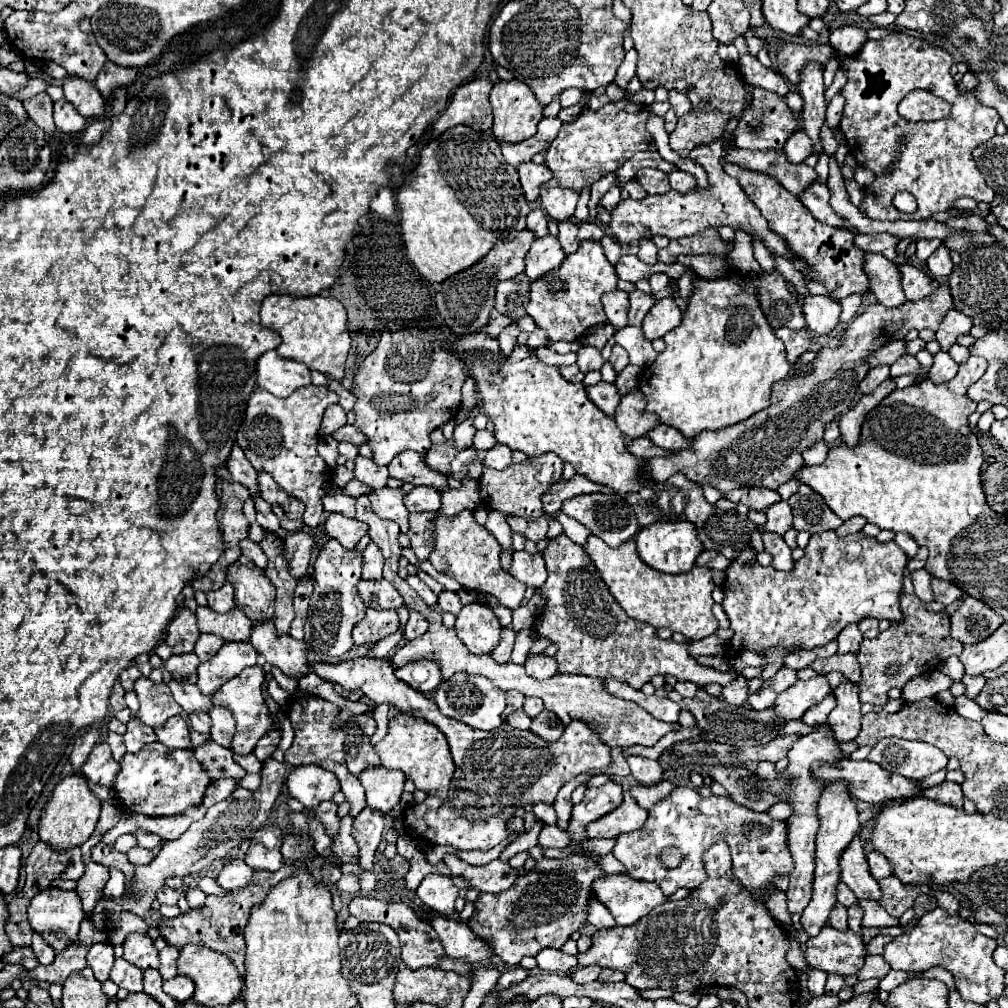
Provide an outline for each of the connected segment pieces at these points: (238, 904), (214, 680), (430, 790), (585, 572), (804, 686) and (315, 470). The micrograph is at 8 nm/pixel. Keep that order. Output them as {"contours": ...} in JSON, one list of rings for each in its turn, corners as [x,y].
{"contours":[[[[282,865],[280,871],[254,871],[254,883],[250,883],[246,889],[242,891],[232,891],[230,895],[226,897],[214,897],[214,895],[208,895],[206,897],[206,905],[202,909],[192,909],[180,917],[174,917],[174,919],[168,919],[166,923],[160,925],[160,931],[162,931],[162,937],[182,949],[184,945],[188,943],[194,943],[194,945],[200,945],[200,947],[208,947],[208,949],[214,949],[218,953],[224,953],[238,969],[240,977],[244,979],[246,977],[246,969],[244,969],[244,951],[246,951],[246,945],[244,945],[244,927],[248,923],[248,915],[252,911],[252,907],[260,905],[262,899],[276,887],[276,883],[284,881],[290,877],[292,871],[298,871],[296,865]]],[[[224,643],[216,657],[198,665],[198,687],[204,695],[212,695],[226,681],[240,675],[242,669],[258,663],[258,653],[252,643]]],[[[398,713],[394,719],[390,719],[386,737],[378,741],[374,749],[386,769],[400,769],[406,775],[406,779],[414,781],[416,789],[422,789],[426,795],[434,795],[446,801],[448,785],[454,773],[454,761],[444,735],[434,725]]],[[[564,533],[548,543],[548,549],[542,553],[546,567],[548,567],[548,579],[540,587],[540,593],[546,597],[544,613],[536,617],[536,631],[540,637],[550,637],[558,645],[556,661],[558,661],[558,673],[578,673],[588,677],[614,677],[618,681],[624,681],[632,685],[634,689],[640,689],[644,683],[648,683],[654,675],[674,675],[678,681],[694,681],[696,685],[708,685],[708,683],[720,683],[730,685],[738,679],[736,671],[716,671],[712,667],[704,667],[696,663],[694,657],[686,651],[686,643],[674,643],[672,639],[660,639],[656,635],[656,629],[648,623],[640,623],[632,617],[628,617],[622,607],[614,601],[602,579],[598,577],[592,561],[584,553],[582,545],[576,545],[570,541]]],[[[814,677],[810,681],[796,681],[788,691],[780,693],[774,703],[776,719],[800,719],[808,707],[816,705],[830,691],[824,677]]],[[[318,385],[296,389],[296,393],[284,399],[274,397],[264,389],[256,389],[248,399],[244,421],[236,431],[236,443],[242,447],[254,469],[270,473],[288,495],[304,501],[306,511],[302,519],[308,527],[318,527],[324,513],[322,497],[326,495],[326,491],[322,489],[322,485],[330,479],[330,473],[316,451],[316,443],[320,439],[322,415],[334,403],[338,403],[336,393],[328,387]]]]}

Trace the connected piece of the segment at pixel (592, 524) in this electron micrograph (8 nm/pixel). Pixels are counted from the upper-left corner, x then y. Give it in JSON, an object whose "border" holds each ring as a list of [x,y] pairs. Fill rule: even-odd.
{"border":[[[606,493],[576,495],[564,501],[562,513],[588,527],[610,547],[618,547],[638,531],[634,511],[624,503],[624,499]]]}

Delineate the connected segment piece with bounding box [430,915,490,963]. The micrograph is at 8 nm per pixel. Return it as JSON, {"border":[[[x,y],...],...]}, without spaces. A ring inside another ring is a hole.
{"border":[[[434,915],[430,917],[430,925],[438,933],[446,957],[460,959],[466,963],[482,963],[490,957],[488,945],[476,933],[472,933],[466,923]]]}

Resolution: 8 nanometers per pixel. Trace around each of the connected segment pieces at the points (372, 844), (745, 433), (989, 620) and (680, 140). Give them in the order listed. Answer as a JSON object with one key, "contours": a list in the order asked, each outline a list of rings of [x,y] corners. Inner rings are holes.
{"contours":[[[[364,807],[352,825],[352,837],[360,847],[358,863],[364,869],[370,871],[374,869],[374,853],[378,843],[382,841],[382,833],[384,833],[384,815],[376,813],[376,809]]],[[[940,285],[936,293],[922,301],[906,301],[896,309],[888,309],[880,303],[868,305],[846,329],[830,335],[826,345],[818,351],[810,363],[810,373],[788,375],[772,387],[772,405],[748,421],[740,421],[720,431],[704,431],[692,439],[688,449],[668,453],[668,457],[656,457],[642,465],[642,477],[652,483],[664,483],[674,473],[684,473],[688,479],[716,487],[728,493],[736,487],[768,487],[778,489],[790,481],[798,469],[802,469],[802,453],[822,439],[824,427],[836,417],[848,411],[860,381],[868,375],[868,357],[890,339],[904,339],[912,329],[936,331],[946,311],[952,307],[952,295],[946,285]],[[888,323],[896,323],[898,329],[892,337],[886,337]]],[[[962,595],[960,607],[950,615],[950,637],[960,643],[976,643],[990,637],[1004,619],[1000,619],[988,605],[974,597]]],[[[700,107],[700,111],[690,111],[678,119],[676,129],[670,133],[670,147],[680,157],[688,157],[688,153],[696,145],[710,143],[722,137],[726,123],[728,123],[728,115],[720,111],[708,107],[706,109]]]]}

